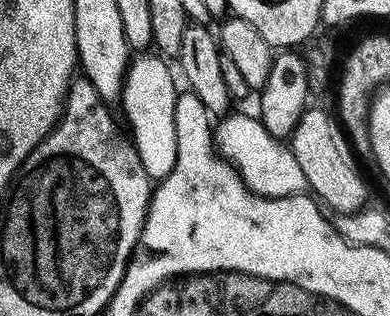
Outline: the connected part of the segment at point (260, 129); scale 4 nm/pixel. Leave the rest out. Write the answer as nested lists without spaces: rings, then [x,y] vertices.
[[[227,114],[221,120],[223,123],[217,124],[214,132],[214,142],[219,155],[230,160],[230,164],[238,170],[238,175],[246,186],[258,195],[265,195],[268,199],[297,196],[300,172],[293,150],[283,140],[271,136],[260,118],[234,114]]]

